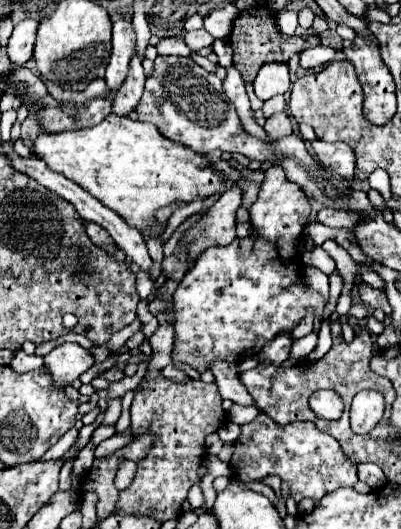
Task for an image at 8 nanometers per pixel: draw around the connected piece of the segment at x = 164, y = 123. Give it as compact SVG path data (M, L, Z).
M156 57L154 71L146 77L146 89L136 113L140 121L156 125L164 137L182 143L196 153L220 149L228 153L242 153L260 163L276 161L276 155L272 155L260 139L246 135L234 107L230 109L228 97L222 91L222 81L190 57Z

